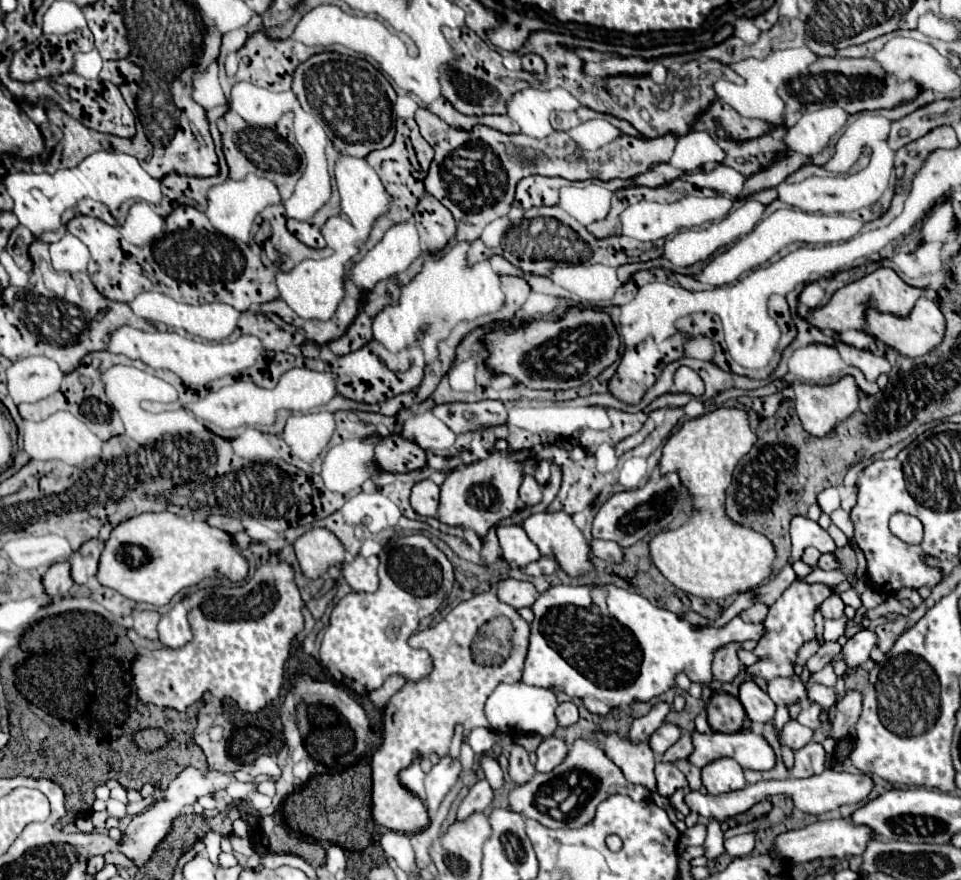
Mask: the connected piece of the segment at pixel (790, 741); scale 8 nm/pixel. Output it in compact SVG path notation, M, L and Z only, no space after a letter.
M789 721L787 725L783 725L781 731L777 731L781 741L789 747L789 749L799 749L803 745L807 745L813 739L813 729L797 723L797 721Z

